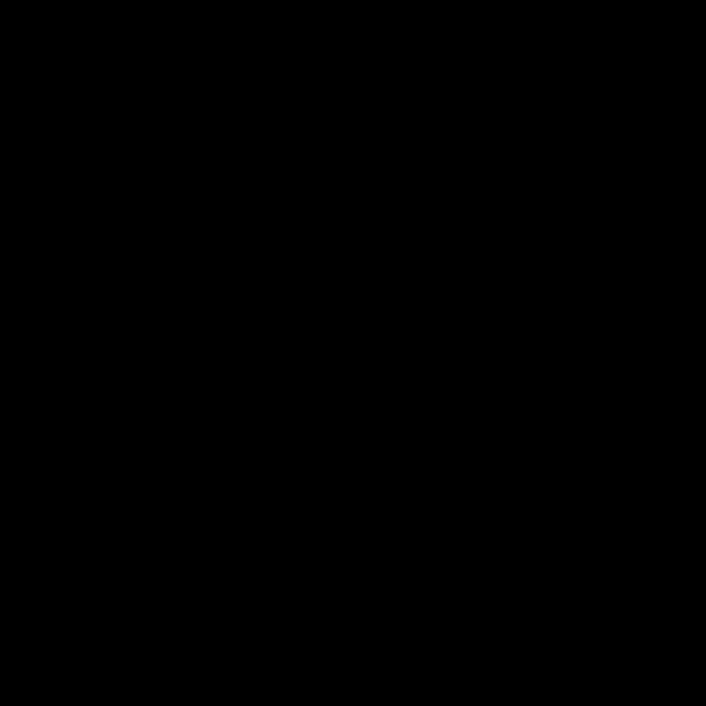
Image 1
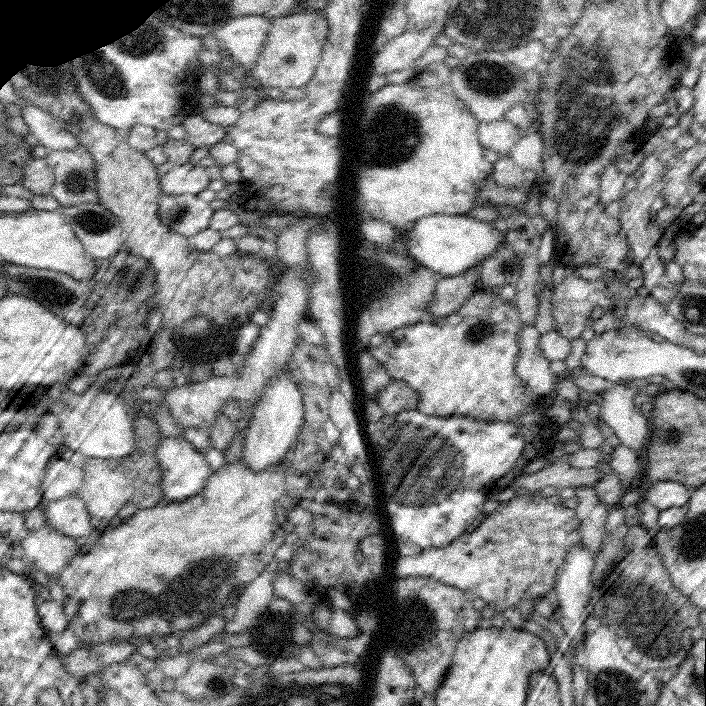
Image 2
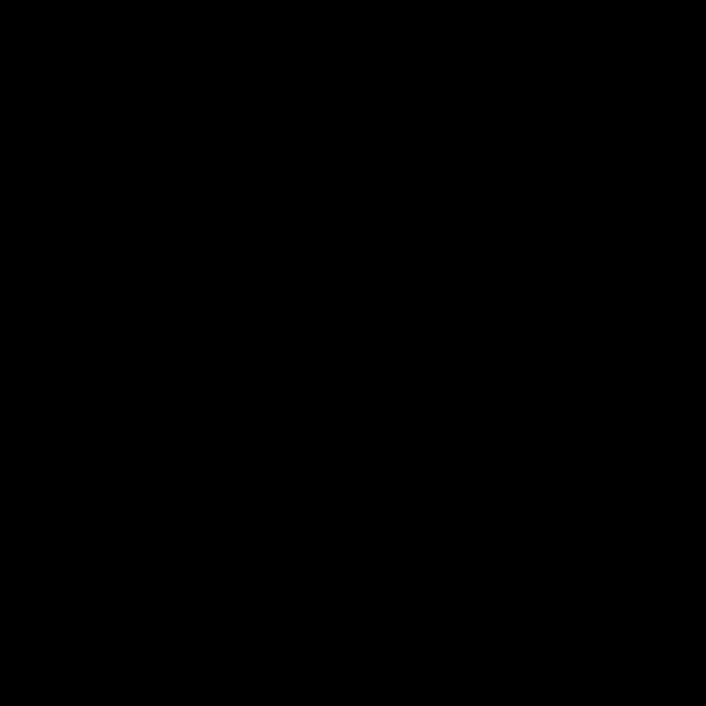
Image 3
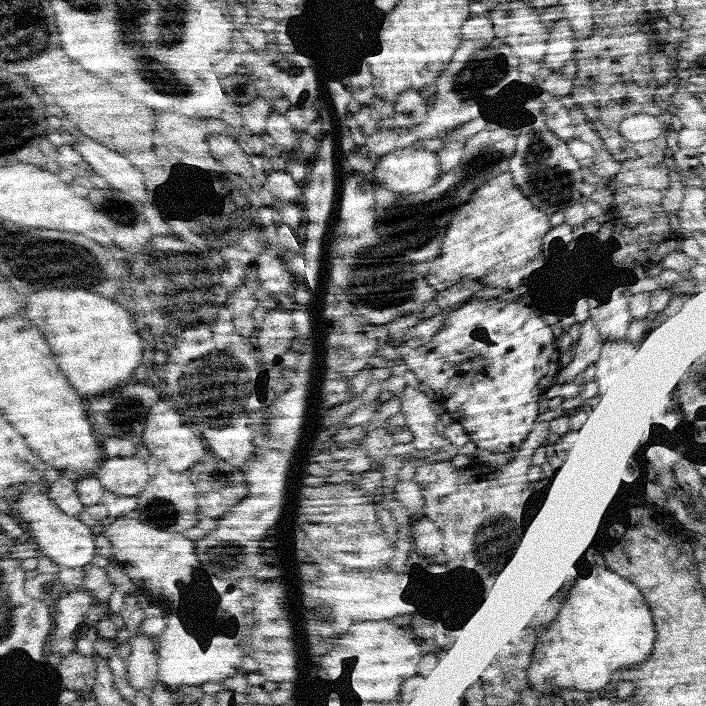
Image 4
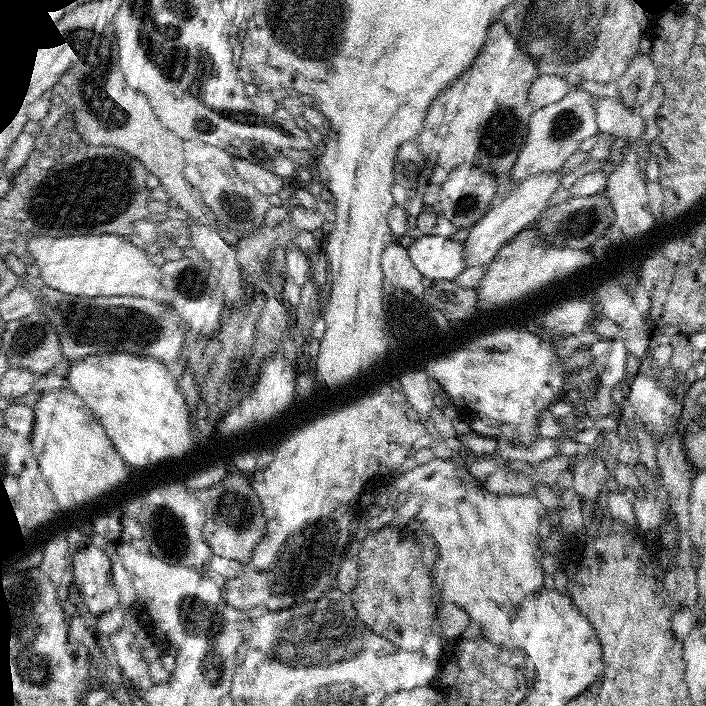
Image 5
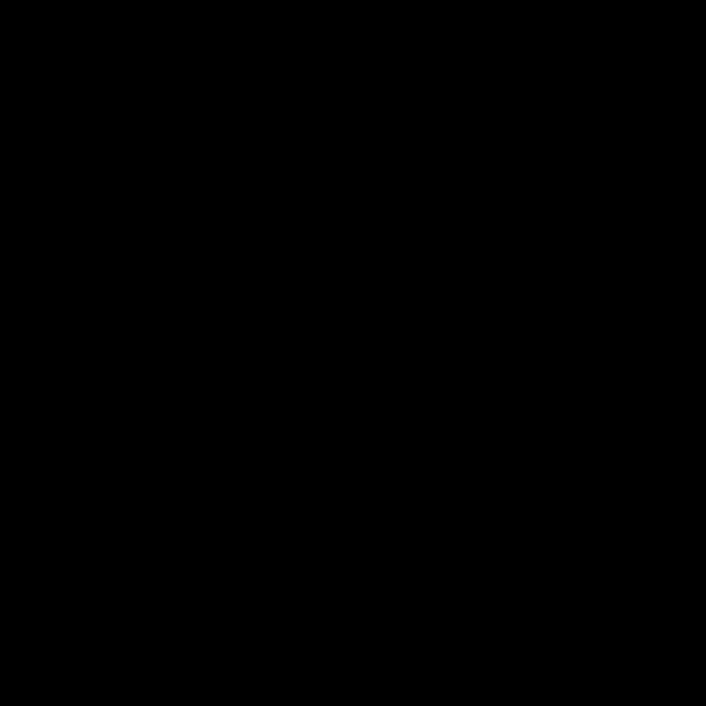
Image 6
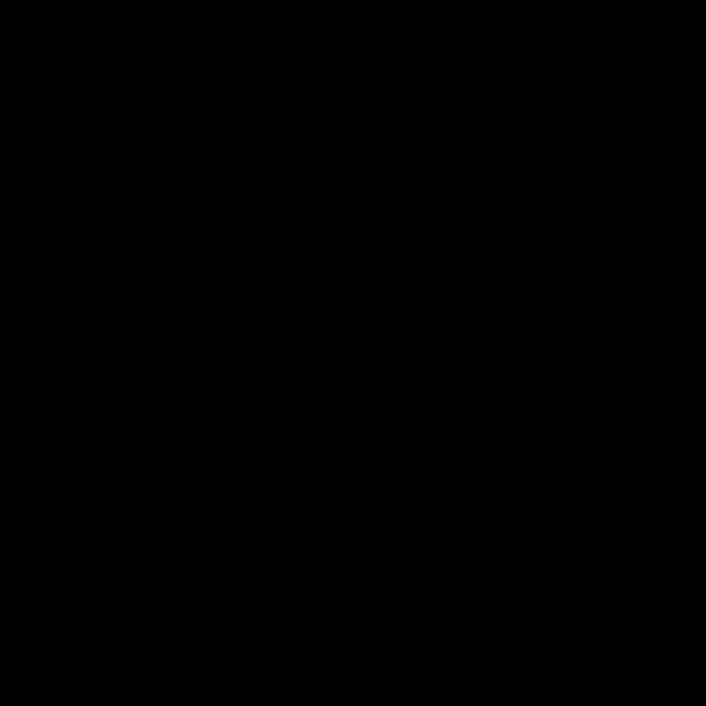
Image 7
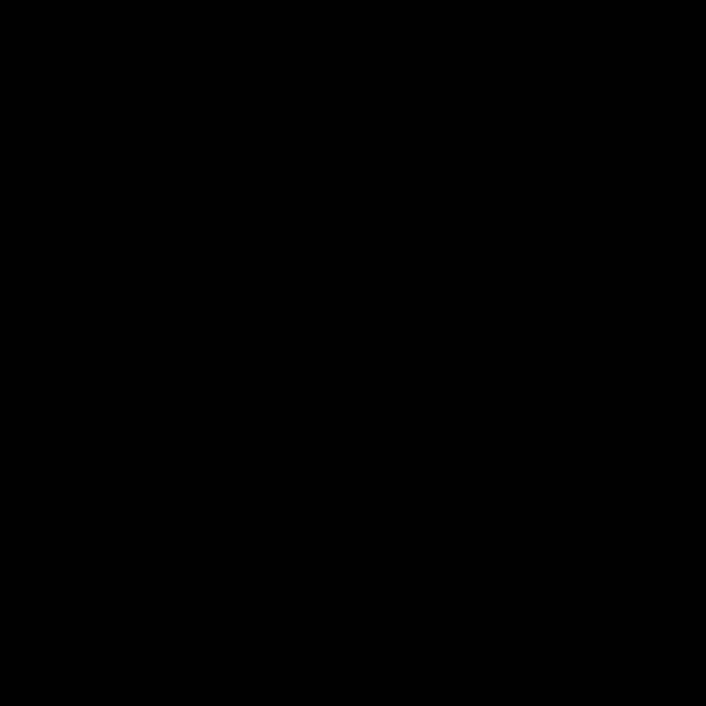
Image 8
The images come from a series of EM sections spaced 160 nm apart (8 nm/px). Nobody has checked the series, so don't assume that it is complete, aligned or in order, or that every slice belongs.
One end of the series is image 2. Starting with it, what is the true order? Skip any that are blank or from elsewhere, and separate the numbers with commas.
2, 4, 5

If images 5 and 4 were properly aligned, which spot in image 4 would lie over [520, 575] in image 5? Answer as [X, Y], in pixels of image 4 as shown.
[512, 527]

